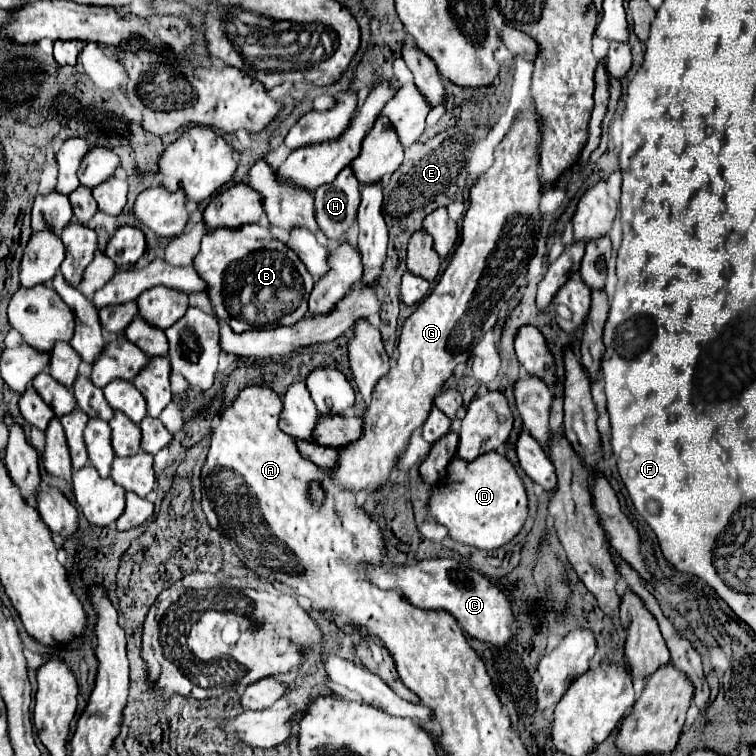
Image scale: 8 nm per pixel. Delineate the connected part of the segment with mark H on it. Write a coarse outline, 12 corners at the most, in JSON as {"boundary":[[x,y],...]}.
{"boundary":[[343,168],[315,190],[315,220],[329,240],[345,242],[357,218],[357,180]]}

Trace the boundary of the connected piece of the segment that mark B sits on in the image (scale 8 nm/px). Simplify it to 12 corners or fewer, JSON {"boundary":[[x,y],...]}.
{"boundary":[[259,224],[203,236],[195,270],[235,334],[305,318],[329,252]]}

